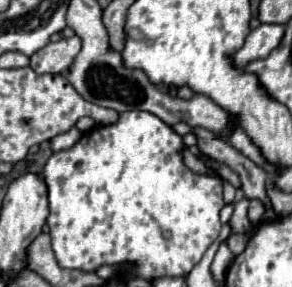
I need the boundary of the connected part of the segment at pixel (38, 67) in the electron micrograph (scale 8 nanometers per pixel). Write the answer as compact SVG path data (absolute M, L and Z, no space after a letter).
M77 36L63 38L59 42L49 42L31 58L31 68L37 74L63 74L73 58L81 50L81 40Z

